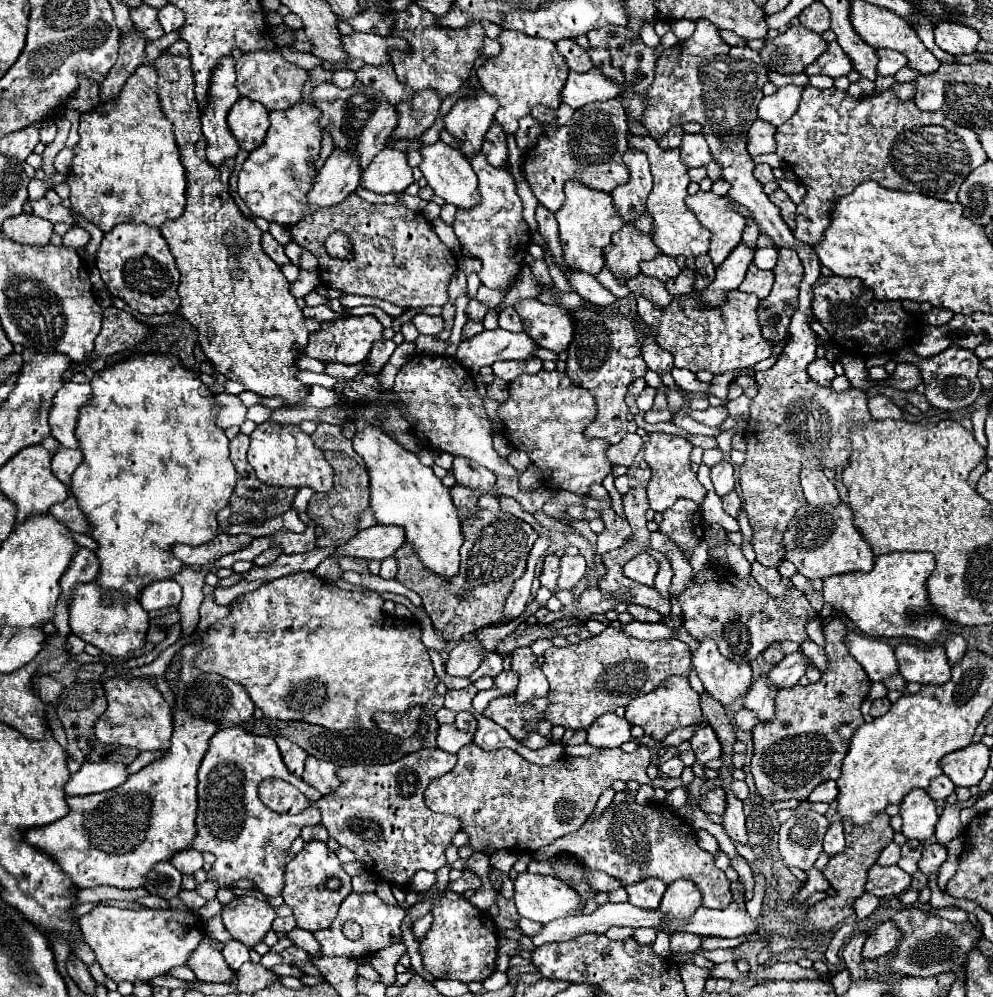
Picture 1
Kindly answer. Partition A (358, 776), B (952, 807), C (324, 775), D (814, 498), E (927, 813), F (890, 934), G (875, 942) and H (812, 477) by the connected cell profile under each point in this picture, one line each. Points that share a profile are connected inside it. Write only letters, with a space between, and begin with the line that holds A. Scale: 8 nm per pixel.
A
B
C
D H
E
F G

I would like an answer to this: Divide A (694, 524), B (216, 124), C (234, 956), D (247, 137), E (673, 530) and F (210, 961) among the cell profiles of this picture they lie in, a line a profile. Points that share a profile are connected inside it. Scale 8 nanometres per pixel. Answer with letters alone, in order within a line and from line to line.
A E
B
C
D
F

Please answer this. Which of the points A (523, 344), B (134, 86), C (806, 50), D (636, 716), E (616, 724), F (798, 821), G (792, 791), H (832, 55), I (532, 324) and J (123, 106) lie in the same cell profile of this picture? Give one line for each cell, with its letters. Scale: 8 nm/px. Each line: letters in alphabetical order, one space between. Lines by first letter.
A
B J
C
D
E
F
G
H
I

